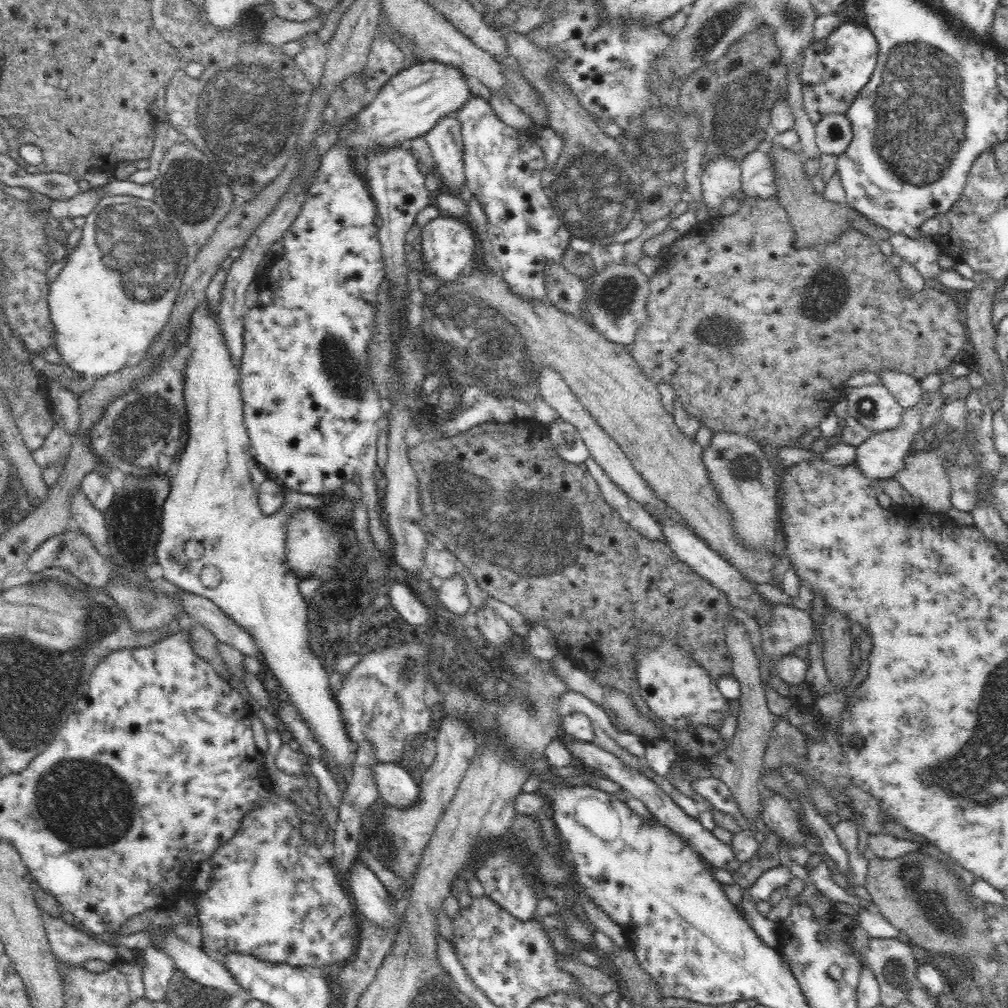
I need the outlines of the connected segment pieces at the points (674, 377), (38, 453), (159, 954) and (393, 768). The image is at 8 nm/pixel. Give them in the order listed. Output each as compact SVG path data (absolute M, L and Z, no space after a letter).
M777 195L767 199L743 199L735 214L700 221L696 227L681 234L669 246L668 252L662 257L666 274L656 271L656 276L649 278L648 316L638 329L634 342L628 347L632 359L649 380L653 380L657 385L668 382L682 407L701 425L712 429L714 433L735 432L755 439L760 445L771 444L777 448L798 447L800 436L819 426L821 420L832 411L832 406L844 396L847 381L858 370L874 373L880 370L893 370L912 375L918 380L922 380L932 372L940 373L945 370L954 363L956 356L964 353L969 344L967 327L960 321L956 300L950 294L936 288L924 287L908 295L907 288L904 288L898 275L898 269L879 250L879 242L884 238L880 234L879 226L870 220L864 226L865 218L863 216L857 218L860 224L856 221L846 222L835 244L816 244L808 248L798 245L795 230Z
M54 422L54 426L46 436L44 444L40 448L30 451L30 454L42 468L60 462L64 466L69 457L72 439L73 435Z
M151 945L145 949L140 961L143 968L144 997L150 1001L159 1001L169 997L170 980L172 980L174 970L178 969L174 964L174 959Z
M378 761L374 766L374 781L378 785L379 796L391 806L402 809L418 802L420 787L404 764Z

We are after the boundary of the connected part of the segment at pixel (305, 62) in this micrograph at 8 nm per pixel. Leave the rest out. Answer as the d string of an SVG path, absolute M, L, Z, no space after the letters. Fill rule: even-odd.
M315 32L304 34L303 49L294 56L294 63L304 73L304 76L312 83L315 90L322 86L322 74L326 64L327 46L322 41L316 41Z

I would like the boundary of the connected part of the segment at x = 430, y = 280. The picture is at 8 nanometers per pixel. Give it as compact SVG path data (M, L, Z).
M448 214L438 215L425 227L422 227L422 258L423 263L433 276L422 278L419 286L421 291L429 297L438 288L441 281L456 280L458 276L468 269L475 258L478 257L477 250L474 251L478 240L474 227L460 218Z

